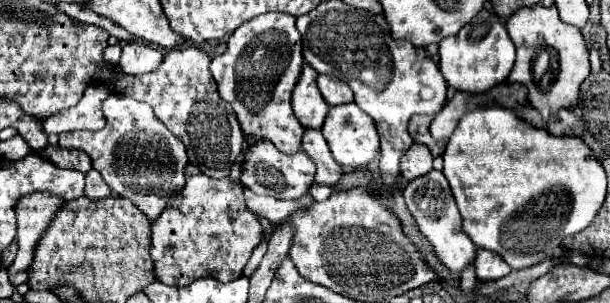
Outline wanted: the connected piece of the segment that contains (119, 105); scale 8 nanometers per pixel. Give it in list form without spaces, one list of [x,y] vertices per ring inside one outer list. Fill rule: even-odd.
[[[109,95],[103,103],[103,113],[107,125],[101,131],[63,133],[59,137],[59,147],[85,151],[111,191],[133,201],[153,221],[165,209],[171,193],[179,193],[185,185],[185,145],[167,131],[147,103],[135,101],[133,97]]]

